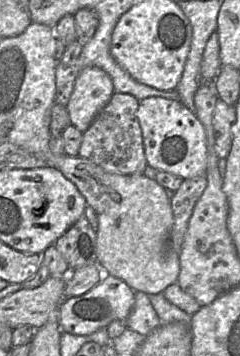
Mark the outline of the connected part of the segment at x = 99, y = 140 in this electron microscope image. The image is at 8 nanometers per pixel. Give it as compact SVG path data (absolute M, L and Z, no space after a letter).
M114 92L89 128L83 132L78 156L91 160L109 173L144 174L147 160L142 130L137 117L138 106L139 100L134 96Z

